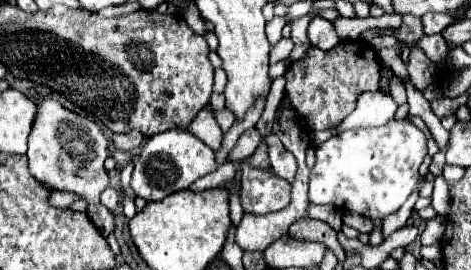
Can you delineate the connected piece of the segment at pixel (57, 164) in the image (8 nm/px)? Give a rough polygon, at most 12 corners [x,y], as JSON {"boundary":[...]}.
{"boundary":[[52,97],[36,103],[30,173],[78,193],[104,233],[108,139]]}

